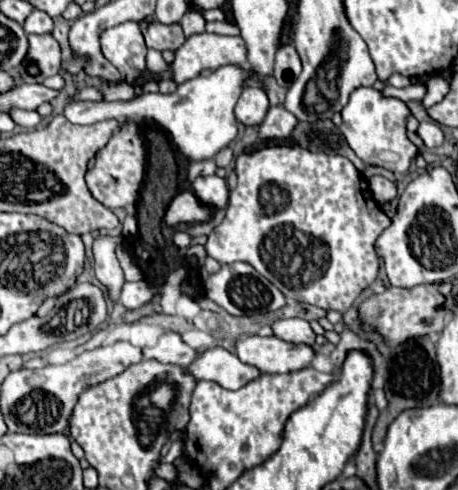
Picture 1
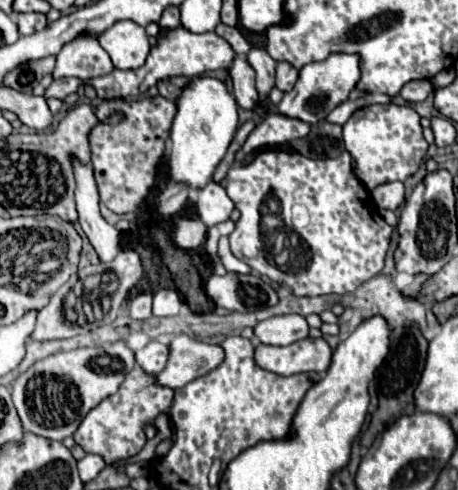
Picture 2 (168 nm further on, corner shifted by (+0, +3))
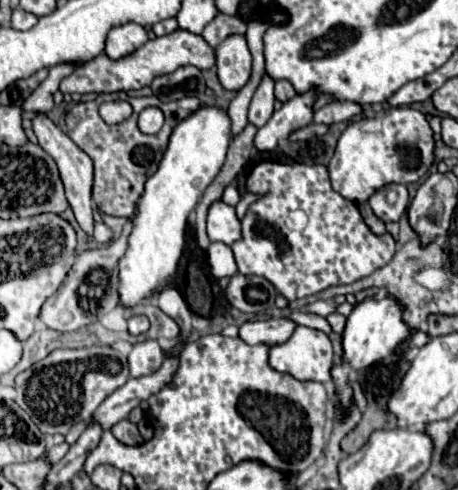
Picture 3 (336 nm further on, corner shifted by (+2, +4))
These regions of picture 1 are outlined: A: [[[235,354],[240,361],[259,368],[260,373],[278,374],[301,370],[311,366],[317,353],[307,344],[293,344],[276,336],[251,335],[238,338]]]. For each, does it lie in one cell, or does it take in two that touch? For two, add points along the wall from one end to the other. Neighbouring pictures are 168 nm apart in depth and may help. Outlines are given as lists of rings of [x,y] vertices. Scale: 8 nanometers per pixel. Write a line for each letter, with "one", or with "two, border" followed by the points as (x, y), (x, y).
A: one

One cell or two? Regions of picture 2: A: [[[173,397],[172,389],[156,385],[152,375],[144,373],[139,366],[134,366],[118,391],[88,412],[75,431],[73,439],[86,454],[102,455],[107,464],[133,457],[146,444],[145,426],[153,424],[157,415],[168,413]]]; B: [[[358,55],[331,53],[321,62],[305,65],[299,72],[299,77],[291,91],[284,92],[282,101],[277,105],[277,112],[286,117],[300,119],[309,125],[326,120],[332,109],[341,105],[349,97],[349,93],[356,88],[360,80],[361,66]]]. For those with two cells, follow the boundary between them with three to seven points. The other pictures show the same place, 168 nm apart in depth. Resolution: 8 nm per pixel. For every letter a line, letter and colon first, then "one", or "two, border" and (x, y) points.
A: one
B: one

